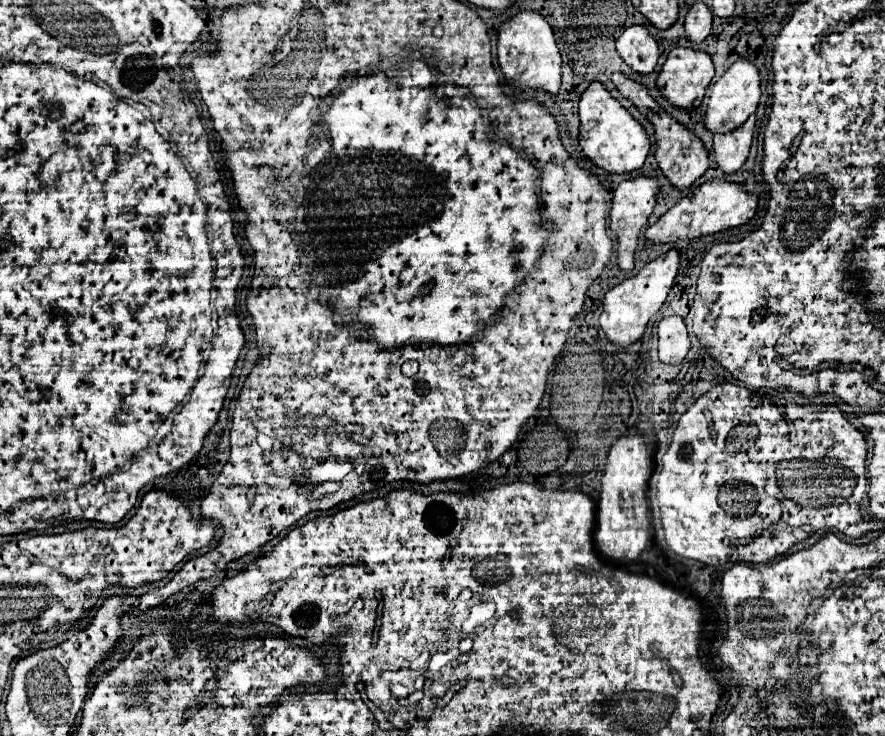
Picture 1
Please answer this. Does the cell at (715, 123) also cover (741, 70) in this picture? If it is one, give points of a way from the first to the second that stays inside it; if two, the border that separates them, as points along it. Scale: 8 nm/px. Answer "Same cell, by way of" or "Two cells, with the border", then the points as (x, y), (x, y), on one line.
Same cell, by way of (732, 99)

